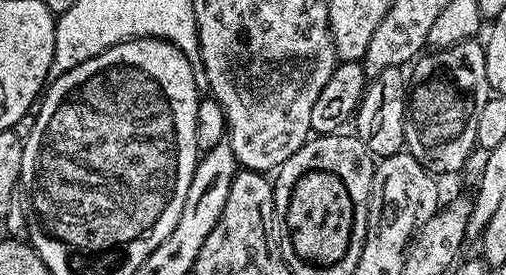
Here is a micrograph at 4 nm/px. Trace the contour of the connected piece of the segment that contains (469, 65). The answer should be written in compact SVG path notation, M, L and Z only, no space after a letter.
M467 39L458 45L450 45L429 50L415 60L410 71L410 90L408 106L404 113L404 142L409 155L427 169L440 175L452 175L464 167L476 147L478 116L490 97L490 88L486 81L486 57L484 48L476 39Z

